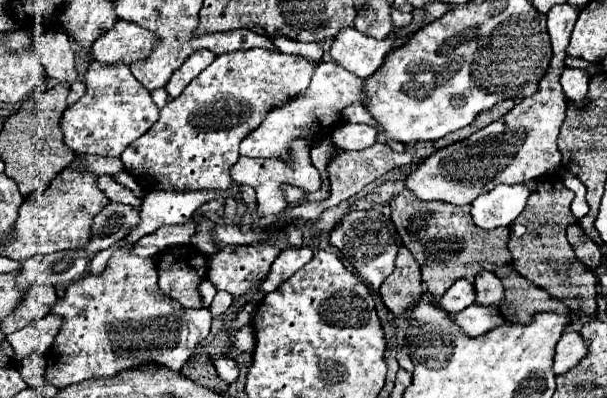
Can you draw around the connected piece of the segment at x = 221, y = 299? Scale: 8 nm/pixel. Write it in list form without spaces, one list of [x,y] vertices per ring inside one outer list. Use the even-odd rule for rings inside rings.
[[[217,291],[215,299],[213,299],[213,303],[211,303],[211,313],[213,313],[213,315],[221,315],[221,313],[225,313],[225,311],[229,309],[229,305],[231,305],[231,303],[233,303],[231,293]]]

